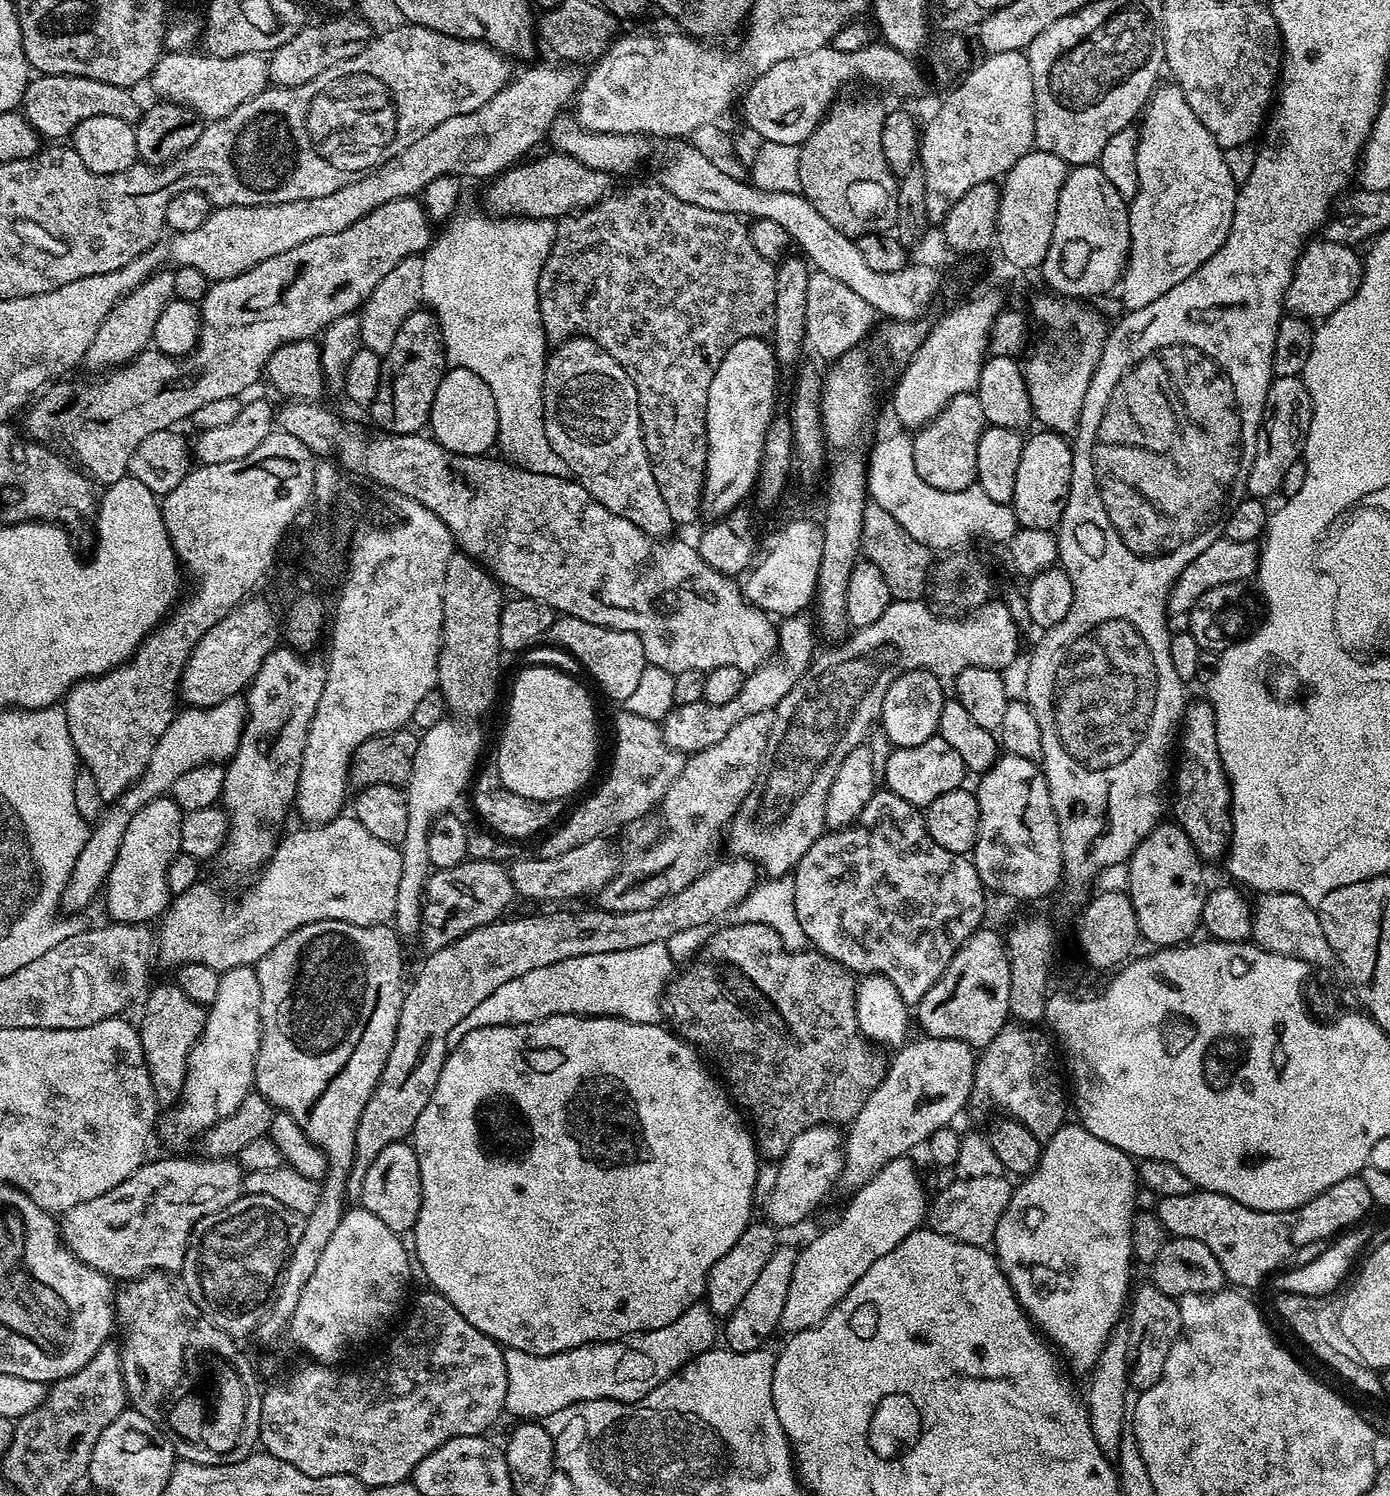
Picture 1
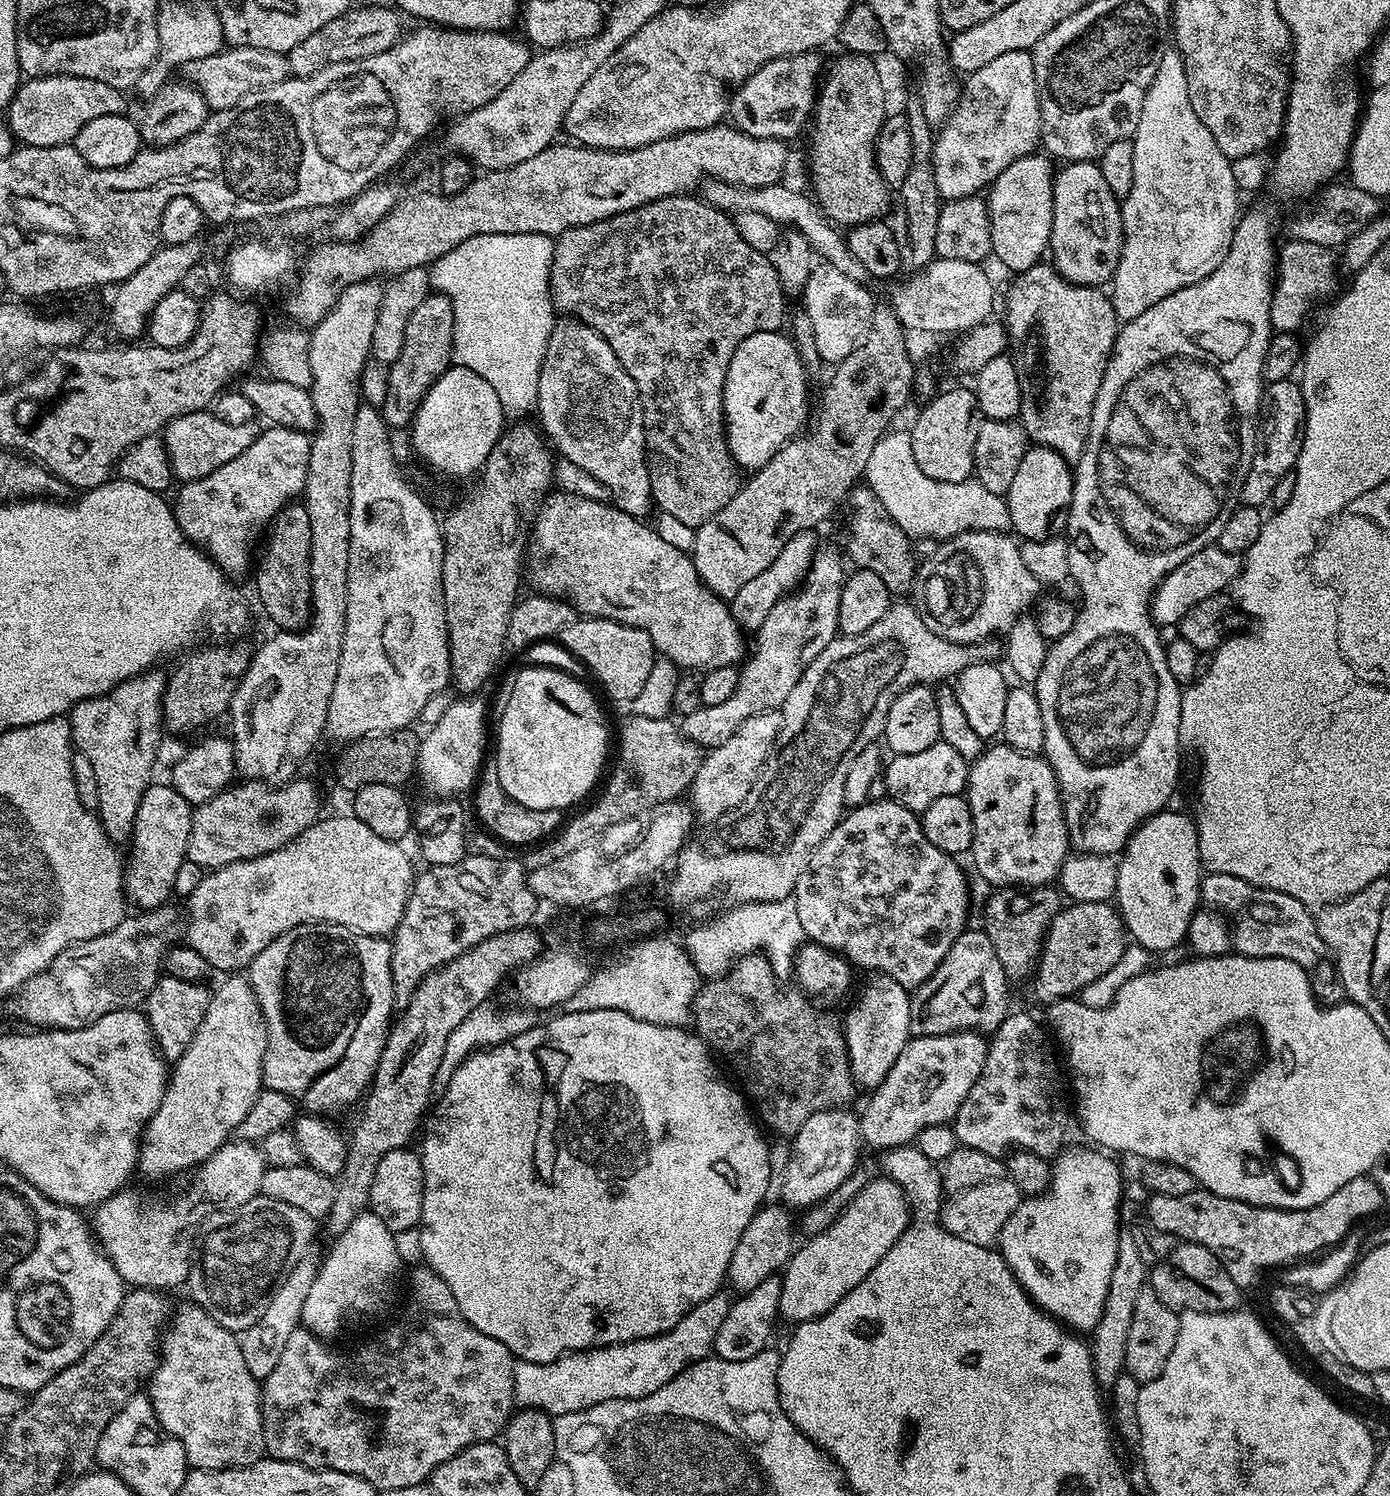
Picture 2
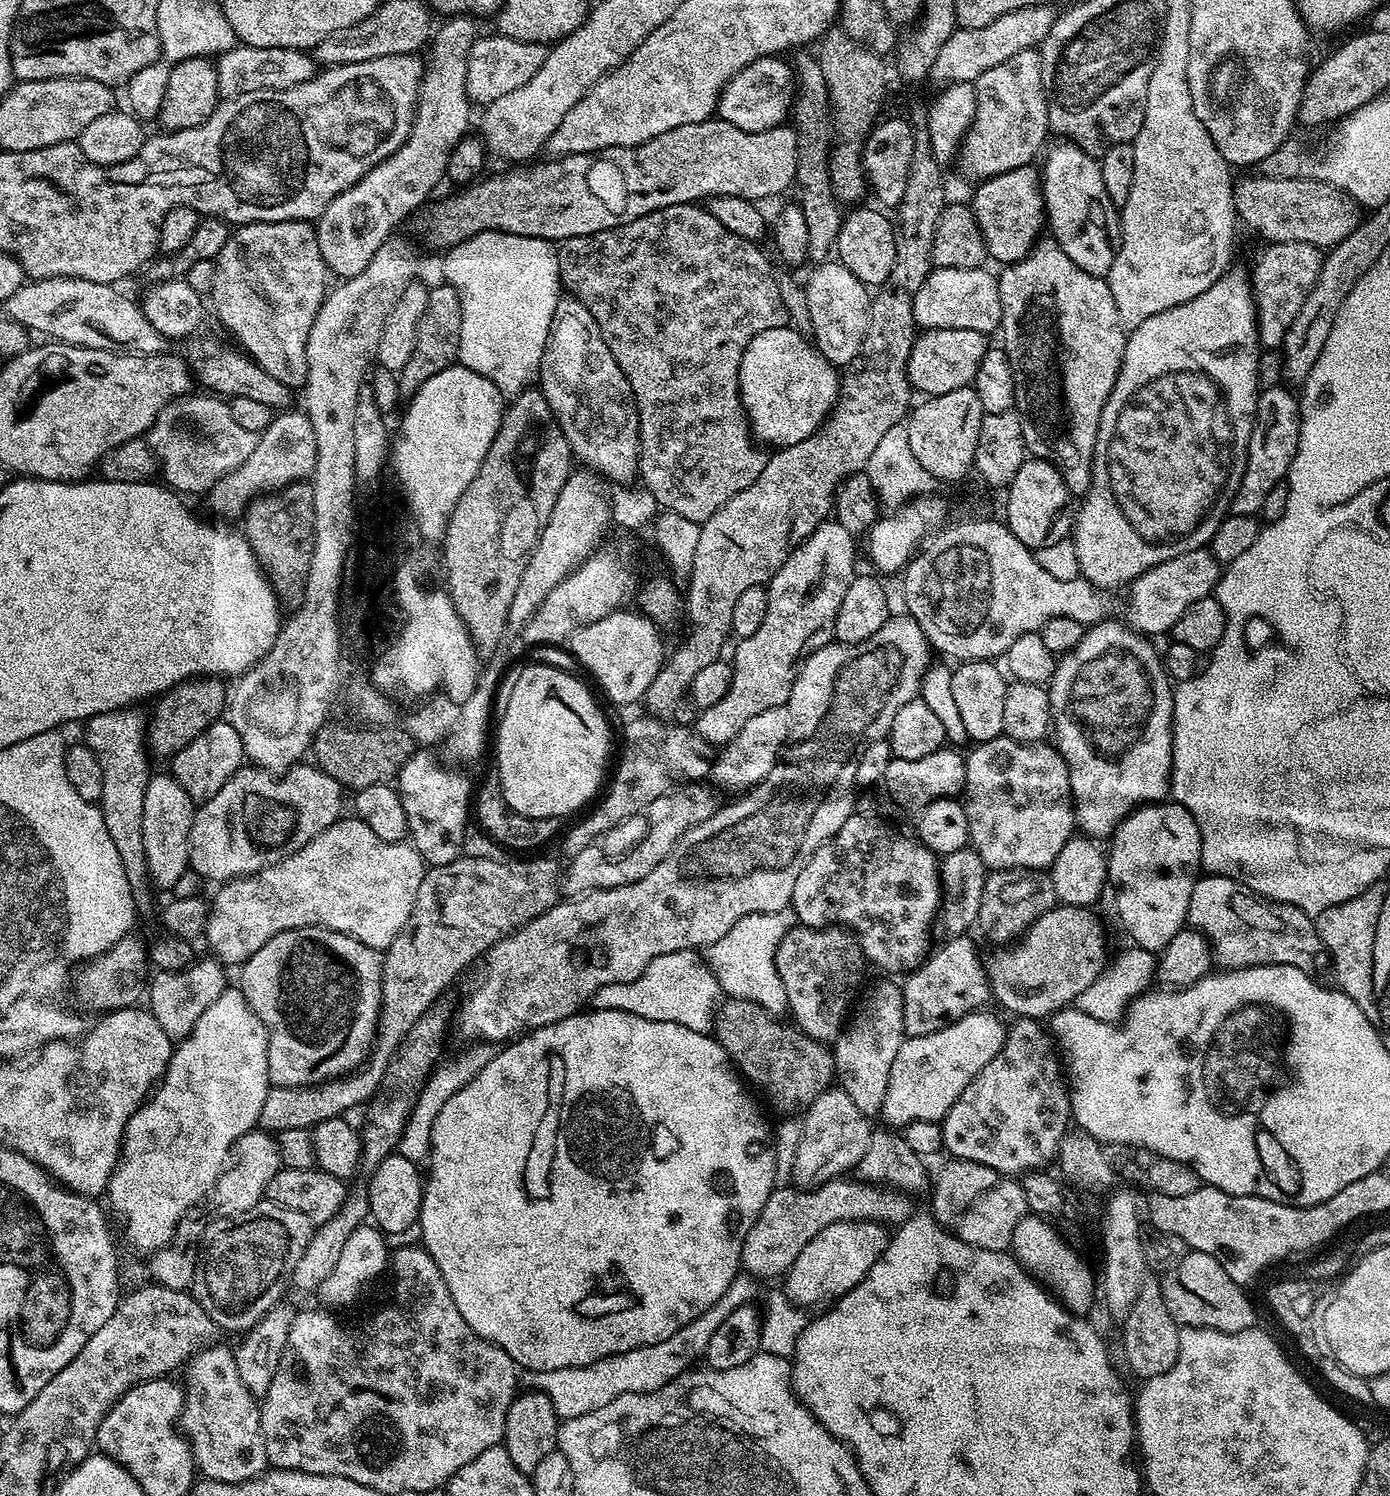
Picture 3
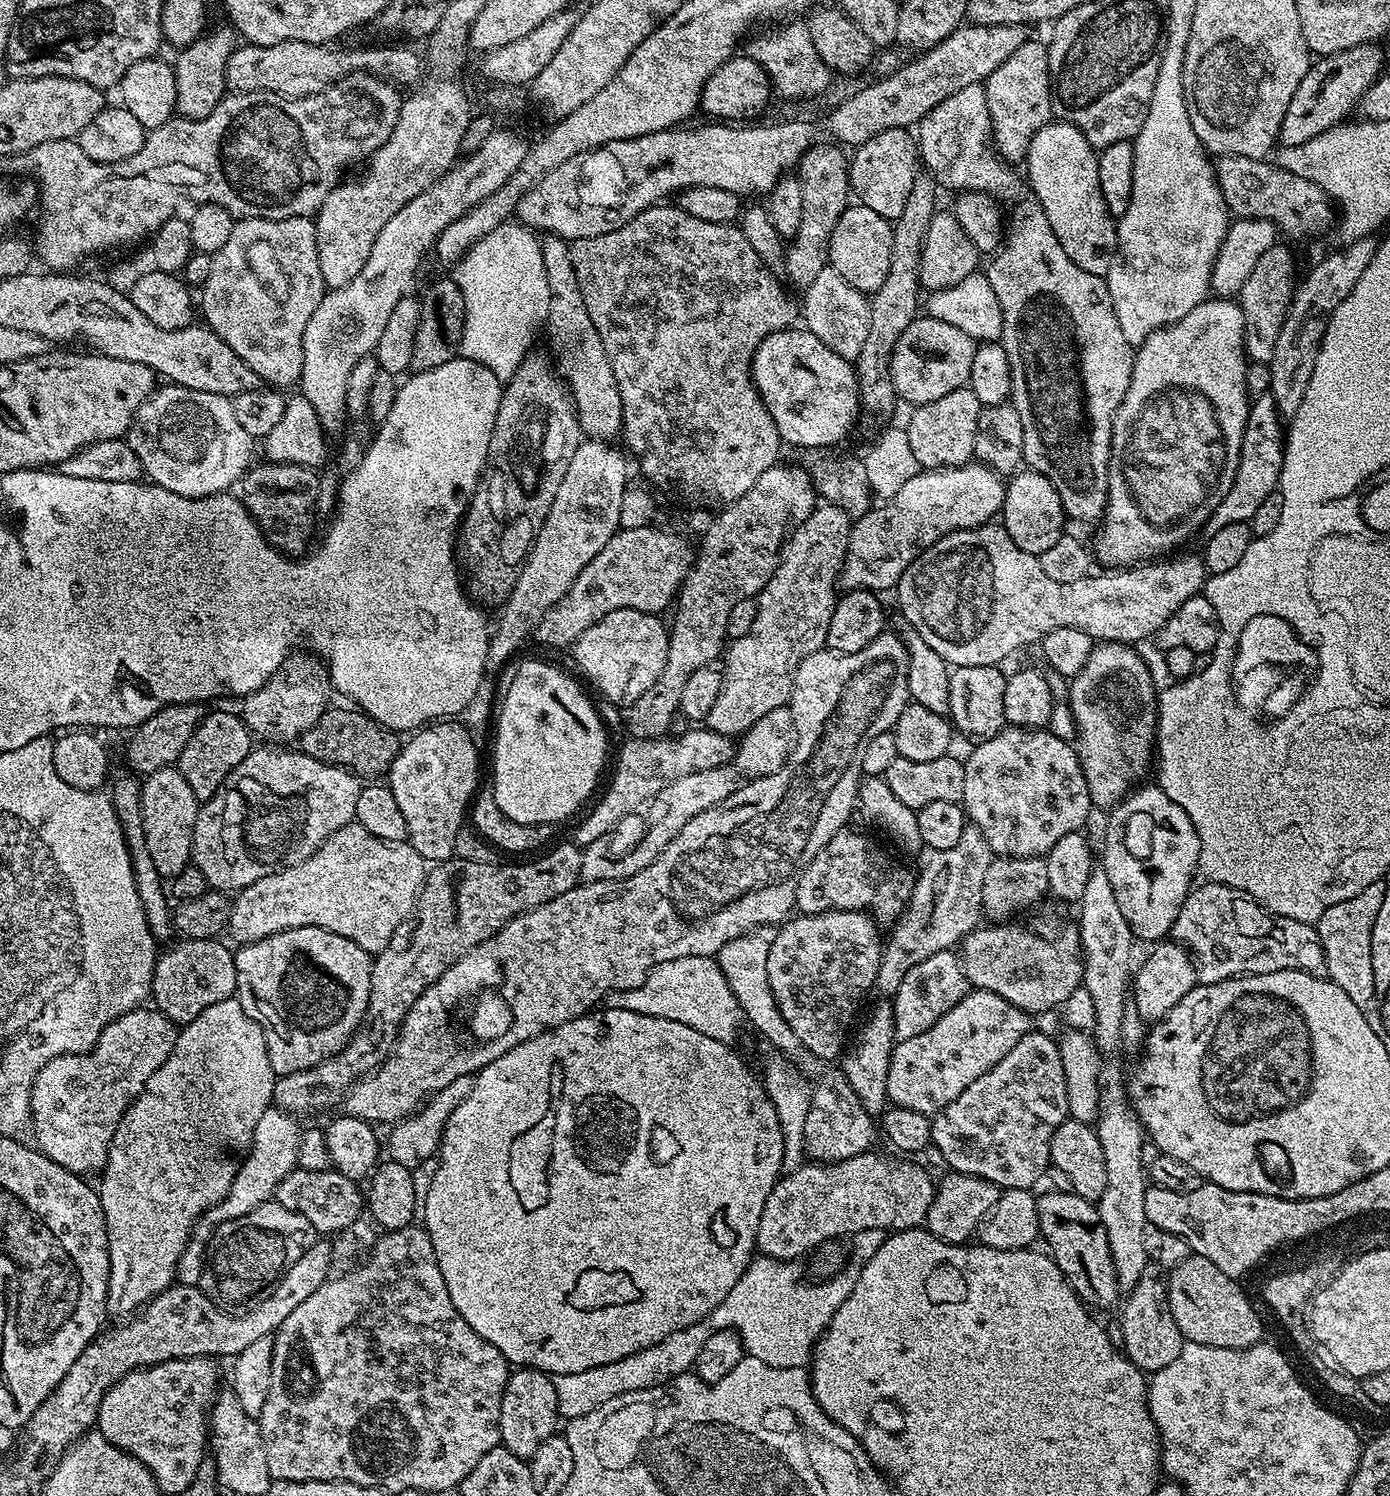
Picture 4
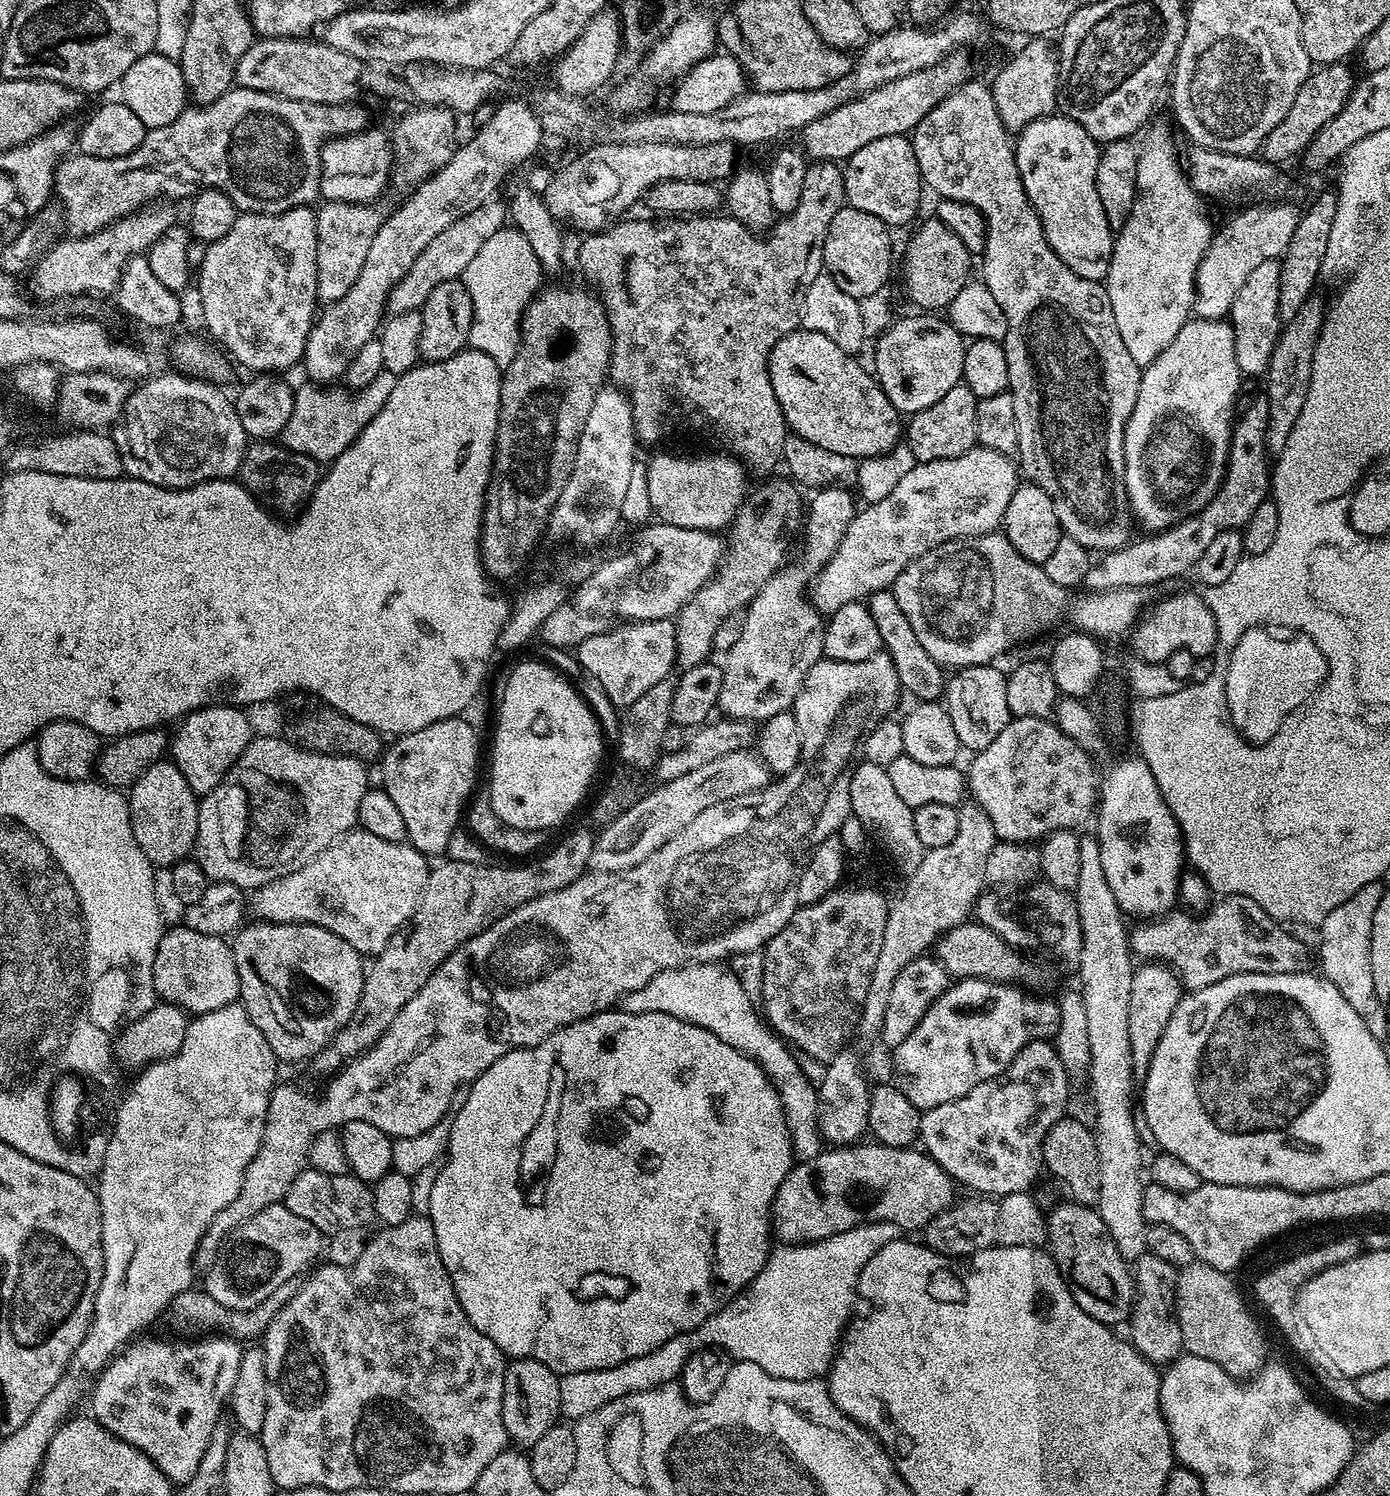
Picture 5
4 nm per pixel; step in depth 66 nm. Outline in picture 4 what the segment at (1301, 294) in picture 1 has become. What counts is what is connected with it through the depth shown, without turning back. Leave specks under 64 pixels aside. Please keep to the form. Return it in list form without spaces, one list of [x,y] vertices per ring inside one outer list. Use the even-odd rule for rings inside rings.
[[[1277,242],[1258,263],[1250,270],[1250,278],[1242,286],[1238,294],[1238,303],[1244,315],[1244,350],[1248,359],[1254,364],[1269,364],[1274,358],[1274,342],[1278,338],[1278,330],[1282,330],[1282,322],[1292,305],[1292,299],[1298,287],[1296,276],[1296,260],[1284,242]]]

